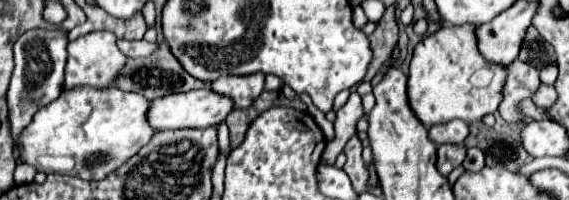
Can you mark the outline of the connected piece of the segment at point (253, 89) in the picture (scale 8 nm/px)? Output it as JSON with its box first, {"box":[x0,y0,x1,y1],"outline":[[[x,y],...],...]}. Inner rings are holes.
{"box":[210,73,264,107],"outline":[[[264,73],[244,77],[220,77],[210,87],[216,93],[230,95],[234,99],[234,107],[248,107],[264,91]]]}

